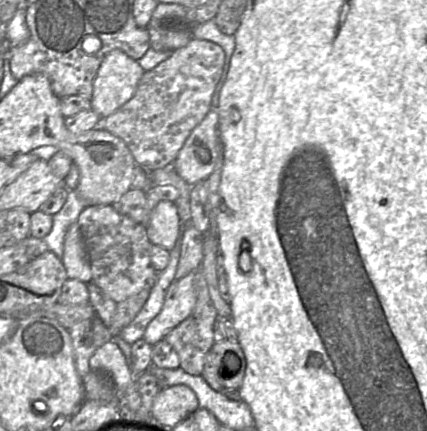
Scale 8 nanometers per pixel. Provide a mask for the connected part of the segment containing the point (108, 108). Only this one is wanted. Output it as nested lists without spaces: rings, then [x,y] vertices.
[[[121,50],[110,51],[93,82],[91,109],[101,118],[114,113],[133,97],[143,73],[136,60]]]

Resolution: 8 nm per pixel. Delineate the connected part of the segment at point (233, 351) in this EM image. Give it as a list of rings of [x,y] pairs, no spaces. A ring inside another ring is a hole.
[[[224,339],[214,343],[206,355],[204,369],[201,376],[217,392],[226,388],[239,389],[246,371],[246,358],[238,340]],[[218,375],[220,385],[215,379]]]

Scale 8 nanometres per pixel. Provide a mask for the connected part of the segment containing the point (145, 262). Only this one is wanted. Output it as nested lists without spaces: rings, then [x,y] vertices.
[[[88,204],[77,220],[86,247],[92,271],[92,283],[101,288],[116,303],[139,293],[144,288],[153,287],[158,272],[151,263],[152,243],[148,238],[147,226],[117,212],[112,205]]]

